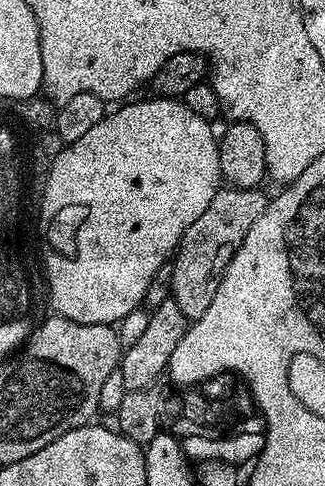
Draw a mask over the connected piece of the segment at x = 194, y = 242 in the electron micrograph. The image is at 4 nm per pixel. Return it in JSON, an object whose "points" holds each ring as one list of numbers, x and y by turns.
{"points":[[223,186,212,197,212,205,188,225,178,242,178,249,172,259,171,296,180,305,180,313,184,313,187,321,204,317,208,313,208,305,212,305,212,297,216,297,216,289,220,285,223,273,228,269,232,257,240,249,244,237,248,237,248,229,252,229,252,221,260,213,264,213,268,202,265,190,256,187]]}

